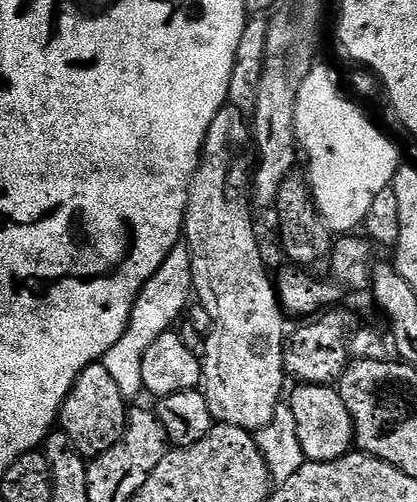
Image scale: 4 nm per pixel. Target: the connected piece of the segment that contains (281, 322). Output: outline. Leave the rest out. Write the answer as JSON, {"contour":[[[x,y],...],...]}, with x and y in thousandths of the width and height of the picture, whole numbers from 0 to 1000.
{"contour":[[[540,209],[508,243],[484,297],[484,317],[456,369],[446,408],[441,488],[456,498],[456,570],[475,584],[472,608],[499,614],[508,661],[492,667],[494,705],[482,707],[489,783],[516,843],[602,861],[652,843],[681,793],[676,767],[691,761],[676,693],[686,687],[688,627],[667,598],[659,556],[638,540],[628,490],[609,460],[604,416],[604,259],[592,233],[556,209]]]}

